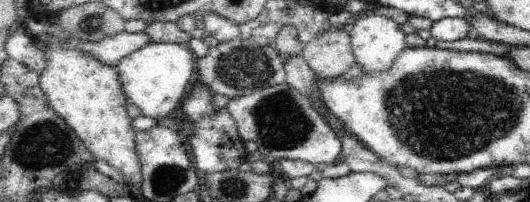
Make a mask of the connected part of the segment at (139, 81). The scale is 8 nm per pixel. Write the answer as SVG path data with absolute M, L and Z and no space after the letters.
M147 42L143 44L137 51L127 54L124 59L116 66L121 84L123 84L123 92L128 97L128 103L135 104L135 107L141 109L141 115L145 117L153 117L158 119L162 117L170 117L176 114L180 102L186 95L186 92L197 76L195 69L197 57L187 47L187 45L179 45L175 42Z

